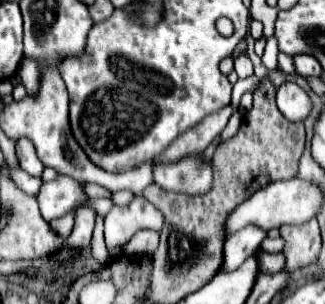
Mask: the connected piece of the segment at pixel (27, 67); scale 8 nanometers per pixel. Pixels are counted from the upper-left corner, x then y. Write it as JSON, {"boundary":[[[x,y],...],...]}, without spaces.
{"boundary":[[[23,58],[23,62],[21,62],[21,80],[23,80],[23,86],[25,86],[25,90],[31,98],[35,98],[37,92],[39,92],[41,74],[43,74],[43,68],[39,68],[37,60]]]}

